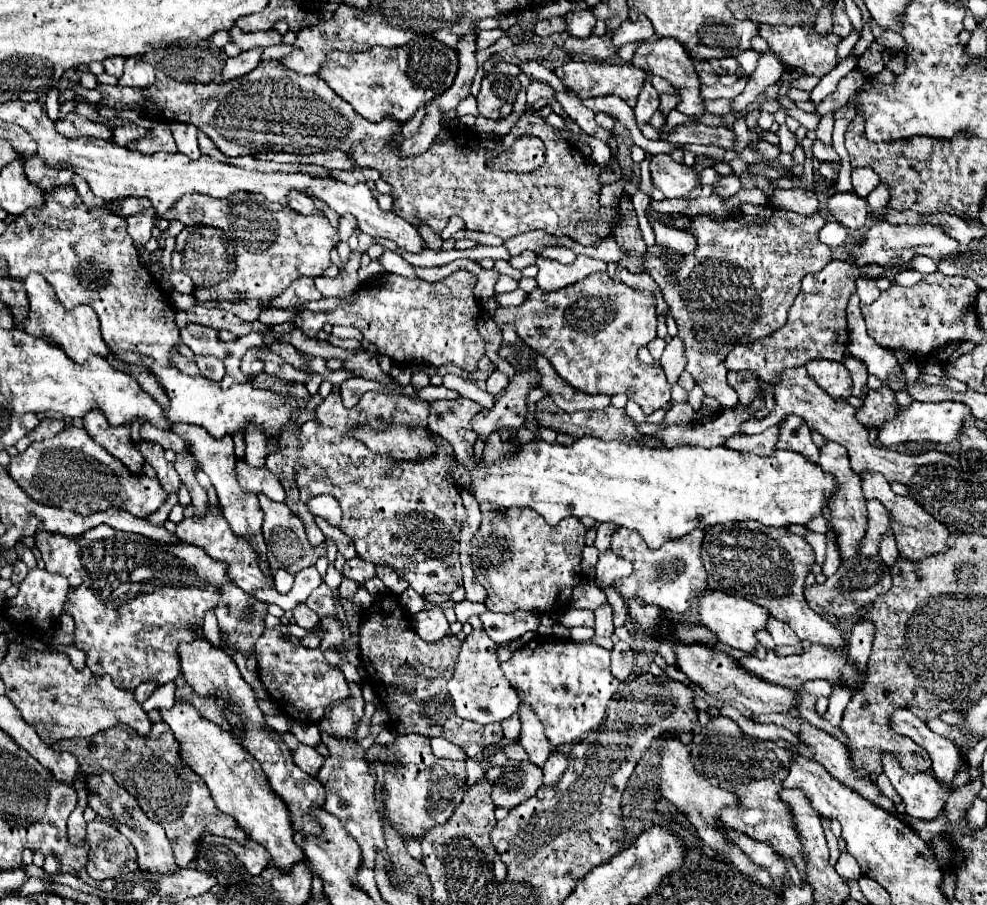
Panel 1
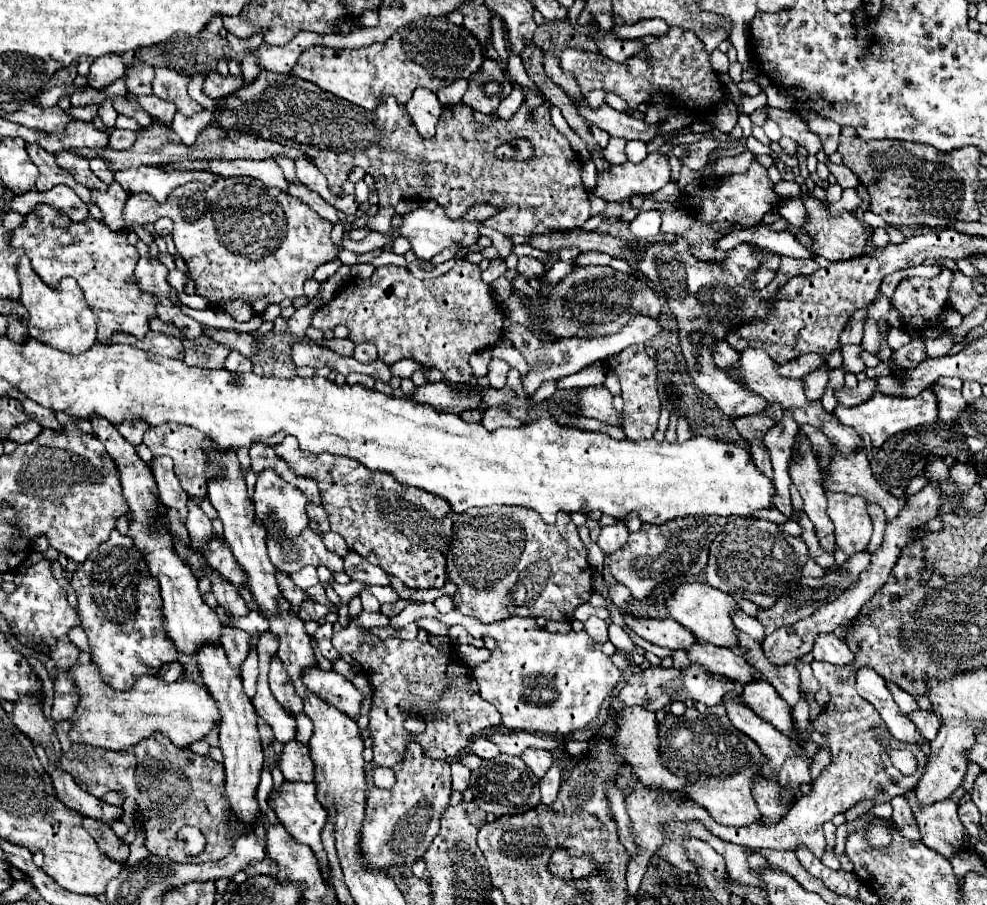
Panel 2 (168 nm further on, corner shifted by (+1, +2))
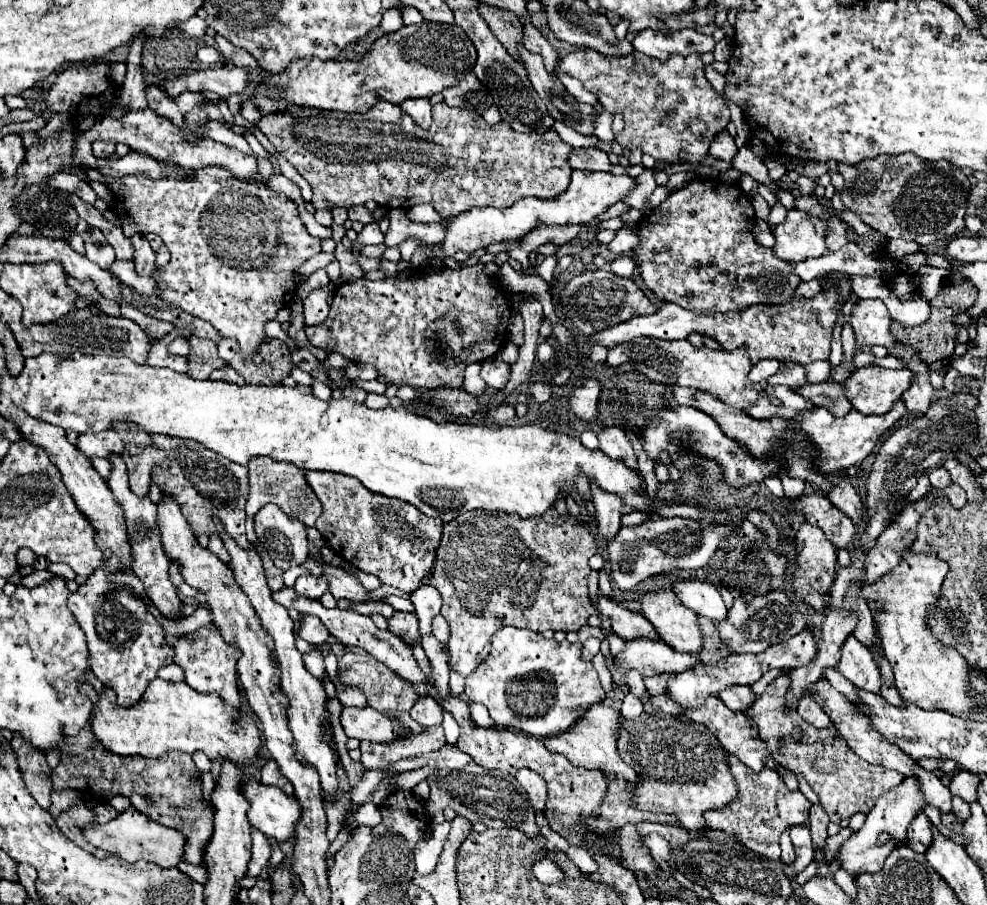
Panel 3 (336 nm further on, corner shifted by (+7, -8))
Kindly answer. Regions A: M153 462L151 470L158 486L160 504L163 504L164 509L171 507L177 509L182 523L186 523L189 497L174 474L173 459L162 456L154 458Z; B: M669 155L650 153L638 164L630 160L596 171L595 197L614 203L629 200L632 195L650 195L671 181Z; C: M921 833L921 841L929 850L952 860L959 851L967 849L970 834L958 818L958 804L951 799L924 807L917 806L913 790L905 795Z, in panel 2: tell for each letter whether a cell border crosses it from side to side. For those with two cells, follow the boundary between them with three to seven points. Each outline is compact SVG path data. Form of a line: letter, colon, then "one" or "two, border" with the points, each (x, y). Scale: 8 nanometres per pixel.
A: one
B: one
C: one

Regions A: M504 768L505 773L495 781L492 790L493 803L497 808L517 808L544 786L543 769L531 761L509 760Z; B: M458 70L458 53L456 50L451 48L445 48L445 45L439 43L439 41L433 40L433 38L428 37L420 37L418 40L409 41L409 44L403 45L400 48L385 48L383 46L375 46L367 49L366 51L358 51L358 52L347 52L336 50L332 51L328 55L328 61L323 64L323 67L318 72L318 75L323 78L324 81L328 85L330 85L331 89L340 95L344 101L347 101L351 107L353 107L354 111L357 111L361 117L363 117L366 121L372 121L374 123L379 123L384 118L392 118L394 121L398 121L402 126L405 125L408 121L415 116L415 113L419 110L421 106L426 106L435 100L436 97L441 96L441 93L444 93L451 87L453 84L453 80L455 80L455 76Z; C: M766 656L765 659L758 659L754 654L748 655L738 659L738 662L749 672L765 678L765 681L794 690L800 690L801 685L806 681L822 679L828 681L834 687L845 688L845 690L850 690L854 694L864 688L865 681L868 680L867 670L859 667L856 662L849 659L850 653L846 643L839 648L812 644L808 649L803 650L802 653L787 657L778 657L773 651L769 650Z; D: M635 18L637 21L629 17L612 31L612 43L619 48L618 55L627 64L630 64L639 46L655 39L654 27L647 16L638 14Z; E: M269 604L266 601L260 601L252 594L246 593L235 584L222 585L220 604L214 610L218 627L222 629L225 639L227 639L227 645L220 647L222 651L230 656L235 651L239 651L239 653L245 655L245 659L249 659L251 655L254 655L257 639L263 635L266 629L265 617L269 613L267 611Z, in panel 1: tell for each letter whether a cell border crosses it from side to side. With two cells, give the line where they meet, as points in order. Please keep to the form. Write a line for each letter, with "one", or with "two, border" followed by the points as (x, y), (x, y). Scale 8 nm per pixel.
A: one
B: one
C: one
D: two, border (646, 41), (631, 41), (619, 48)
E: one

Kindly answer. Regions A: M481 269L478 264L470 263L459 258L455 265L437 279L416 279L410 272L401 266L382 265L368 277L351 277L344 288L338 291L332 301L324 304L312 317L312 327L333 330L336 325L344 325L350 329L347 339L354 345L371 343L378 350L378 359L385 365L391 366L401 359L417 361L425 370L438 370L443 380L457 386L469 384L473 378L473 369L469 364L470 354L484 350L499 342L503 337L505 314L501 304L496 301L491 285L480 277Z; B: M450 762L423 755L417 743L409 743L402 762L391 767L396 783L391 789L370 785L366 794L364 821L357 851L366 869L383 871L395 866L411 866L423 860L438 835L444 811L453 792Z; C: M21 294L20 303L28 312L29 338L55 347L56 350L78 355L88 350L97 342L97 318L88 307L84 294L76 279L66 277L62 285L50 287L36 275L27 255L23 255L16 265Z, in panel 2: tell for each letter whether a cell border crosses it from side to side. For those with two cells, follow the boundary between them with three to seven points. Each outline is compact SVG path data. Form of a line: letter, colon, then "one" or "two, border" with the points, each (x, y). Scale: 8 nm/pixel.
A: one
B: one
C: one

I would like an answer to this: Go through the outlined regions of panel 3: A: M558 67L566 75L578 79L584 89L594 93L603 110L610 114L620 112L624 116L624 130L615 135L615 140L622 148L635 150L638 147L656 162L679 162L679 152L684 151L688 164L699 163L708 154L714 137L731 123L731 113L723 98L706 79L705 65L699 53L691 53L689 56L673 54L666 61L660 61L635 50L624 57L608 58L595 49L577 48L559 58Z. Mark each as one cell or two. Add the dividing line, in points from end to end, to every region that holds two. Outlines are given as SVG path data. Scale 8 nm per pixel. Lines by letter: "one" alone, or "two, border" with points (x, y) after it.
A: one

